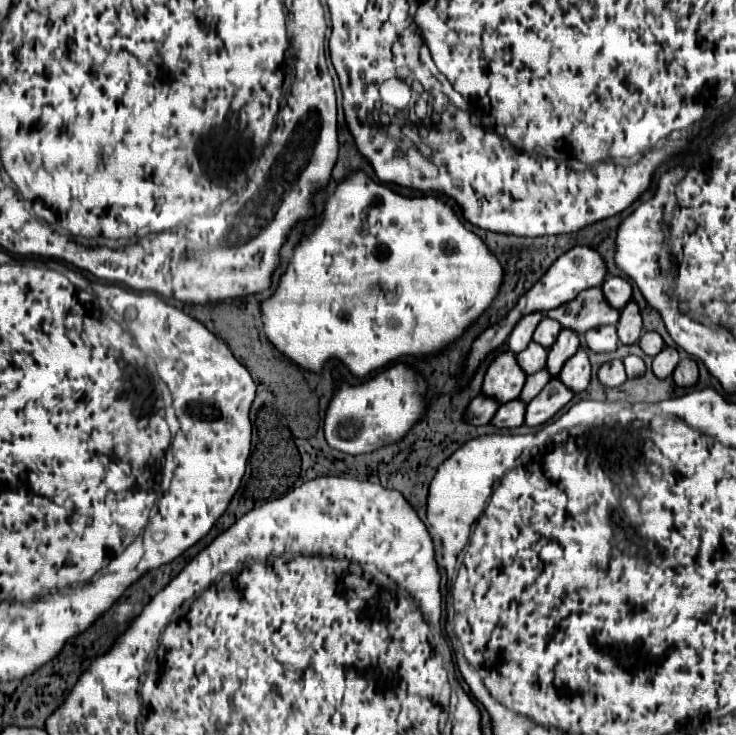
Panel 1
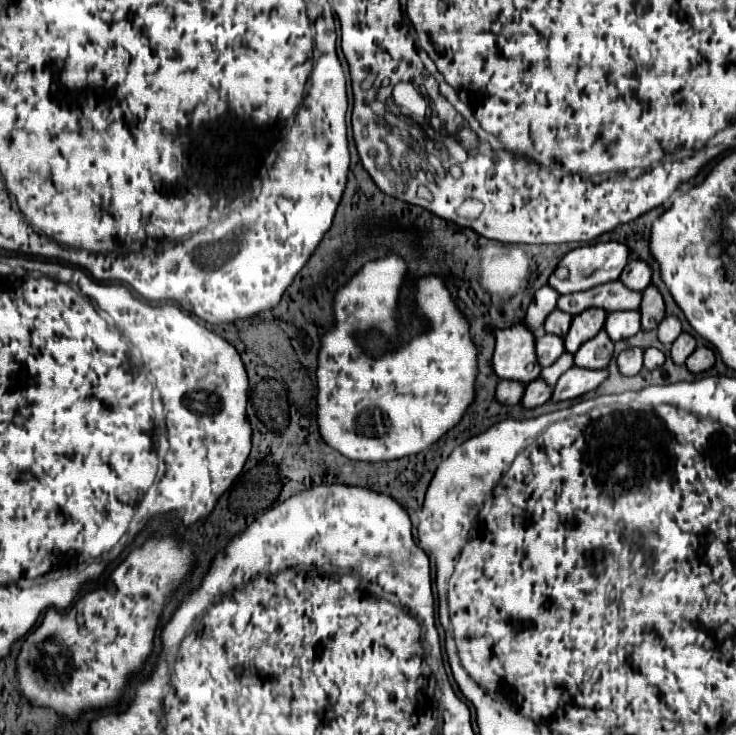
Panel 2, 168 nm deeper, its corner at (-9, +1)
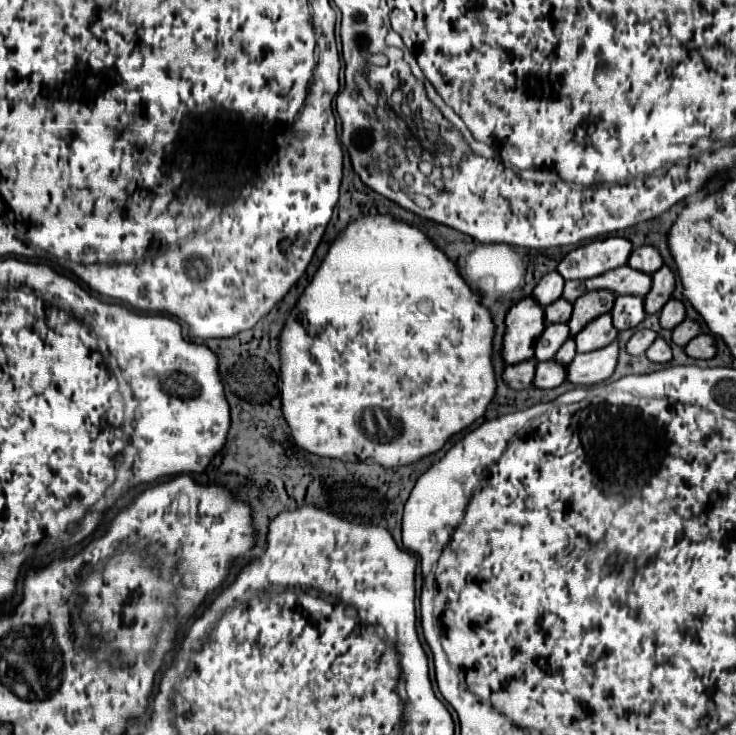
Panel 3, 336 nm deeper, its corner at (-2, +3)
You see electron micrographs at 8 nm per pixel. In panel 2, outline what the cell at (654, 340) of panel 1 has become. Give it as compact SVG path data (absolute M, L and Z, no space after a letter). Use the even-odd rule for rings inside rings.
M667 315L667 317L661 321L657 333L659 333L659 341L661 341L663 345L671 345L671 343L681 335L681 319L675 317L675 315Z

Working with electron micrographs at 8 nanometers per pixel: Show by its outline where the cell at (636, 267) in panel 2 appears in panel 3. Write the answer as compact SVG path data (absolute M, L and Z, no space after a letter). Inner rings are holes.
M650 245L638 247L632 251L632 255L628 259L628 267L634 267L638 271L648 271L648 275L652 275L654 271L658 271L662 267L662 257Z

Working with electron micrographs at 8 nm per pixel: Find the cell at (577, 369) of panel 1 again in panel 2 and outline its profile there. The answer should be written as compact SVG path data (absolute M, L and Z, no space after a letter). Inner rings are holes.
M601 329L597 337L585 341L585 345L579 347L575 353L575 365L585 369L605 369L613 357L613 345L615 343L609 339L607 331Z

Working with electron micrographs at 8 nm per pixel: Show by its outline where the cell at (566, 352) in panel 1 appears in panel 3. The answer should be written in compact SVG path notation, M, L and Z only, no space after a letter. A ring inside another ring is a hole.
M592 291L584 293L576 303L572 311L572 319L568 321L570 327L570 337L576 337L590 321L596 317L608 313L616 301L616 295L610 291Z

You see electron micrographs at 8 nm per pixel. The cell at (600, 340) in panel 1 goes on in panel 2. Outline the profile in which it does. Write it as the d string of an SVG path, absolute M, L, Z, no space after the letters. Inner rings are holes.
M613 311L605 321L605 331L613 341L627 339L641 331L641 313L635 311Z

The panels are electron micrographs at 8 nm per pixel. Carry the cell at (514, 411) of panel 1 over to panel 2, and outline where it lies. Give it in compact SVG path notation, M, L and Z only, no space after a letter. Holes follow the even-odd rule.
M535 379L527 385L525 389L525 397L523 397L523 405L525 407L537 407L537 405L543 405L545 401L549 401L553 395L553 387L545 383L545 379Z

